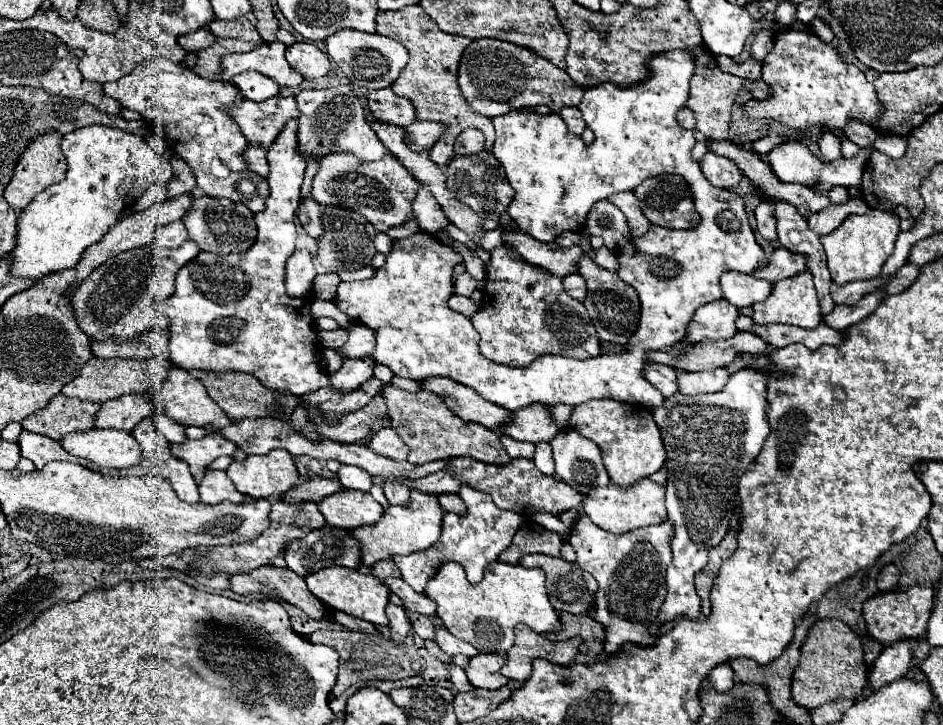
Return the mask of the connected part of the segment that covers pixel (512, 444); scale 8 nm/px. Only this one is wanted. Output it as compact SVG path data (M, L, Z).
M500 436L502 446L506 448L508 456L512 458L532 458L534 456L534 444L532 442L518 442L510 436Z

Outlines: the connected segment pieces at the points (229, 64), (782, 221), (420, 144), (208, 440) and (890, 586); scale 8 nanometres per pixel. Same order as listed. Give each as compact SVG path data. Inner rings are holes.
M264 42L262 46L246 53L234 53L222 58L220 80L230 82L236 74L247 70L255 70L266 74L282 88L296 88L302 82L302 76L286 62L284 58L286 46L282 42Z
M750 182L750 188L752 188L752 192L754 192L756 196L760 196L762 200L774 202L774 216L776 216L776 224L778 224L778 240L780 240L780 244L782 244L786 250L806 256L806 260L808 260L808 270L814 274L814 284L816 284L816 290L818 290L820 310L822 310L824 316L830 314L836 304L834 304L834 300L832 300L832 296L830 296L830 282L832 282L832 280L830 280L830 272L828 272L828 266L826 266L826 256L824 256L824 248L822 248L822 242L820 242L820 236L818 236L816 232L810 232L806 218L800 216L794 206L790 206L790 204L784 202L784 200L774 198L774 196L766 196L766 194L762 192L762 188L758 188L758 184L754 184L754 182Z
M414 122L406 128L406 144L416 152L424 152L430 150L434 142L438 142L438 136L442 136L442 132L444 132L444 124Z
M210 432L200 440L184 440L180 444L170 444L172 456L184 460L190 466L192 476L204 474L204 468L210 466L220 456L232 456L236 452L236 444L226 440L218 432Z
M886 564L878 574L878 588L880 592L894 590L898 586L898 568L894 564Z

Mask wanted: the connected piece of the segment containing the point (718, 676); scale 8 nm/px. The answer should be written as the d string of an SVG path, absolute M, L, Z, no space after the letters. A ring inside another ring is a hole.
M718 664L710 674L708 674L708 682L720 690L720 692L726 692L734 686L734 672L728 664Z

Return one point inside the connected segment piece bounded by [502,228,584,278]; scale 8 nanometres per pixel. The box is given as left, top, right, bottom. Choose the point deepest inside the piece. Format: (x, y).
(561, 261)

